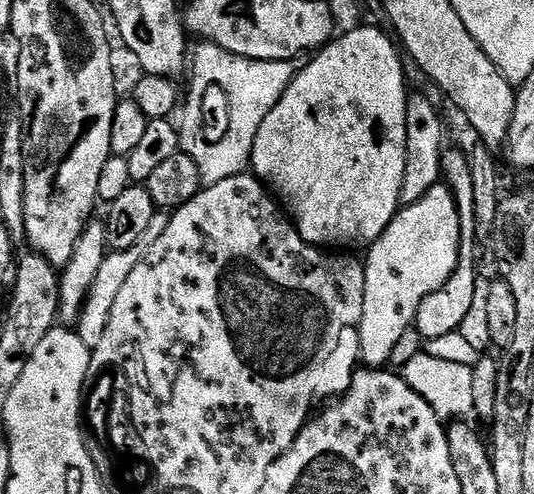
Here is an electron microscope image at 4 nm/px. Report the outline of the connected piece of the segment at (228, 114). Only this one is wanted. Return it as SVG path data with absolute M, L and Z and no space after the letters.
M199 41L196 46L189 61L191 86L185 89L185 100L178 114L179 148L193 159L200 180L207 185L216 185L230 177L240 176L250 166L253 143L257 139L257 131L261 131L261 123L265 123L265 115L269 115L269 111L277 107L281 95L285 95L301 65L298 60L254 61L248 57L233 55L211 41Z

